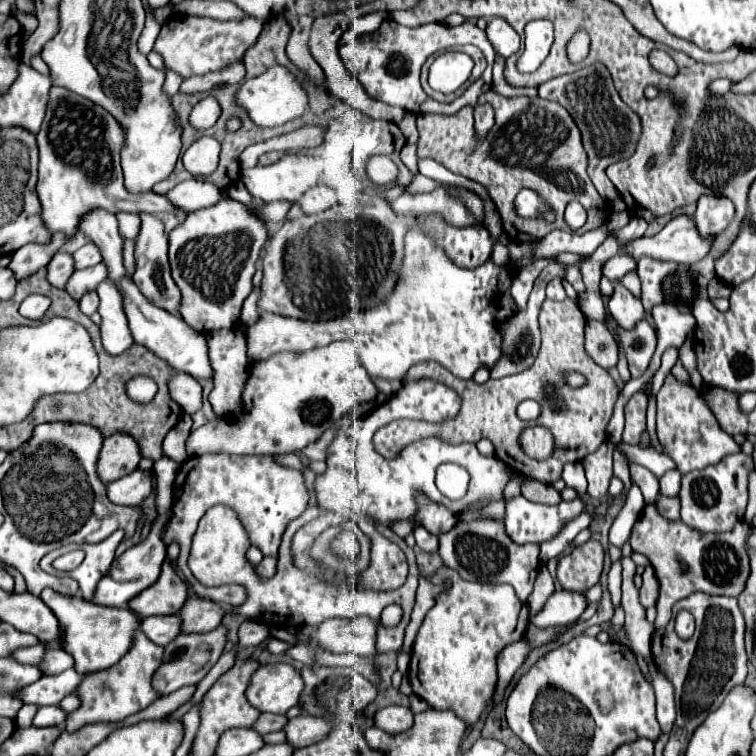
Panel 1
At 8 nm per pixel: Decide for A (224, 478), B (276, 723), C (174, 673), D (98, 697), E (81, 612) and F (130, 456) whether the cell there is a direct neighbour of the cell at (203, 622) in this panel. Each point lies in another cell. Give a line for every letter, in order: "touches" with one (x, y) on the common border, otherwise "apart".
A: touches (205, 598)
B: apart
C: touches (202, 632)
D: apart
E: apart
F: apart

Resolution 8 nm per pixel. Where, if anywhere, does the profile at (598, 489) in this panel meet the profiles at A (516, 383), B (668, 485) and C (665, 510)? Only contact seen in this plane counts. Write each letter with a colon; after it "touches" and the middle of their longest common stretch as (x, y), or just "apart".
A: touches (595, 451)
B: apart
C: apart

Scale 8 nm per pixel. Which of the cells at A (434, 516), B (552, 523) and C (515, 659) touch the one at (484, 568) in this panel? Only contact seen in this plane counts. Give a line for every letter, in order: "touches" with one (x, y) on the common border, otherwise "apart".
A: touches (449, 529)
B: touches (513, 539)
C: apart

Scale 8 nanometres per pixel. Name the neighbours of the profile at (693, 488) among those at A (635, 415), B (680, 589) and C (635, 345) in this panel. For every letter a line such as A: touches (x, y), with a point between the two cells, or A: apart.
A: apart
B: touches (708, 532)
C: apart

